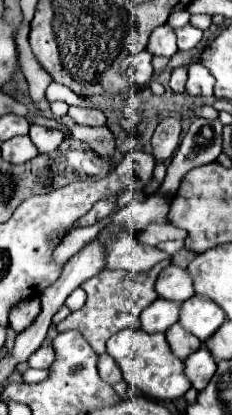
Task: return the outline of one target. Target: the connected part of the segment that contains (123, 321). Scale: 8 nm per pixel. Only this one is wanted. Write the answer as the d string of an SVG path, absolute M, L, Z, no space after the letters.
M171 259L161 261L159 265L155 265L151 271L147 273L125 273L125 271L111 271L111 269L103 269L99 275L87 279L81 287L87 293L87 301L83 305L83 309L69 313L59 325L57 331L67 331L67 329L77 329L83 333L83 337L89 341L89 345L93 347L93 351L97 355L105 353L105 343L111 335L115 335L121 329L139 329L139 315L145 307L149 307L155 299L155 281L157 275L171 265Z

